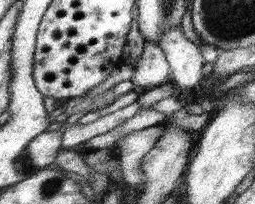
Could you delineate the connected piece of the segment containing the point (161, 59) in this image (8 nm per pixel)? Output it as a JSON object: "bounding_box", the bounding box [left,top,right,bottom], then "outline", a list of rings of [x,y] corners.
{"bounding_box":[131,42,171,92],"outline":[[[145,42],[144,50],[133,68],[131,83],[136,84],[139,92],[171,83],[168,77],[170,71],[168,65],[164,50],[158,44]]]}

